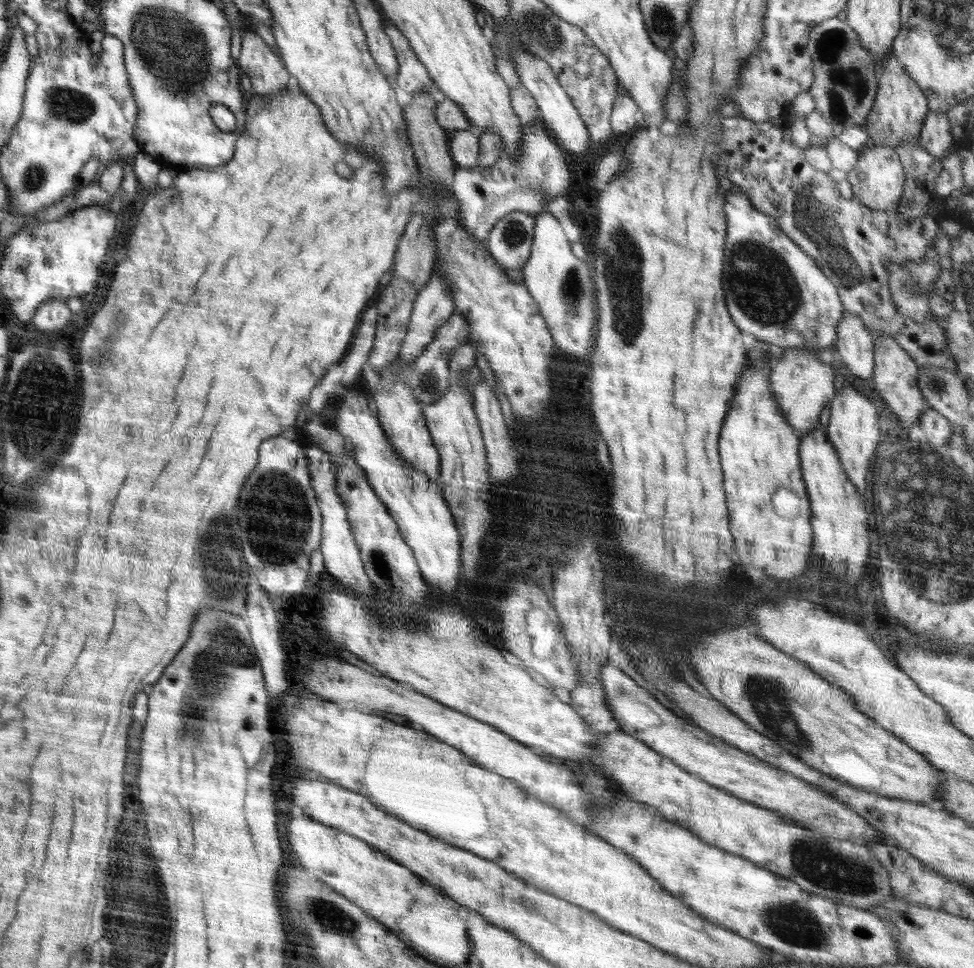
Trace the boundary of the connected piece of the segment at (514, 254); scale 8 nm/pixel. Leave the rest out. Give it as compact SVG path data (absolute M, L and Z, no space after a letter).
M510 212L494 223L488 235L487 249L506 269L521 269L531 253L535 217Z

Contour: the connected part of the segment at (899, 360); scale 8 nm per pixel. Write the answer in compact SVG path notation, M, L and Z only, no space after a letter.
M876 336L874 340L874 359L875 370L872 378L874 389L876 389L884 404L896 414L899 425L913 433L917 430L918 420L922 418L920 414L926 414L926 410L931 410L918 385L920 368L897 341L885 340L883 336Z

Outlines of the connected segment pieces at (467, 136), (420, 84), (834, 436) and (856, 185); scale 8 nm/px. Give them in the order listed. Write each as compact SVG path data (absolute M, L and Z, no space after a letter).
M457 130L449 136L449 151L456 166L476 167L479 156L479 136L472 130Z
M388 24L384 28L384 32L389 36L396 59L398 59L398 74L396 74L394 93L396 93L396 99L402 108L414 101L414 93L418 93L418 91L428 91L430 95L436 96L437 101L442 99L443 97L430 78L430 74L412 50L408 38L392 24Z
M852 383L844 384L844 388L840 394L836 394L832 403L829 405L828 413L826 416L826 436L838 458L840 458L840 464L842 464L842 470L844 474L850 478L850 482L856 486L858 492L863 494L866 492L866 474L868 470L872 468L874 461L876 448L880 443L880 428L878 423L878 413L874 404L862 394L855 390Z
M868 145L860 151L856 163L856 166L846 176L852 186L853 196L873 211L892 209L895 203L901 199L904 182L906 182L899 154L890 146Z

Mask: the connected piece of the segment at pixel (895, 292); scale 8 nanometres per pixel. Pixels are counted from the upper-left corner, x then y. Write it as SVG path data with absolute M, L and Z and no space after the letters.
M926 248L924 260L914 264L908 262L906 266L892 262L886 264L888 291L898 313L922 324L934 315L928 306L926 292L934 288L934 282L938 278L938 262L932 248Z

